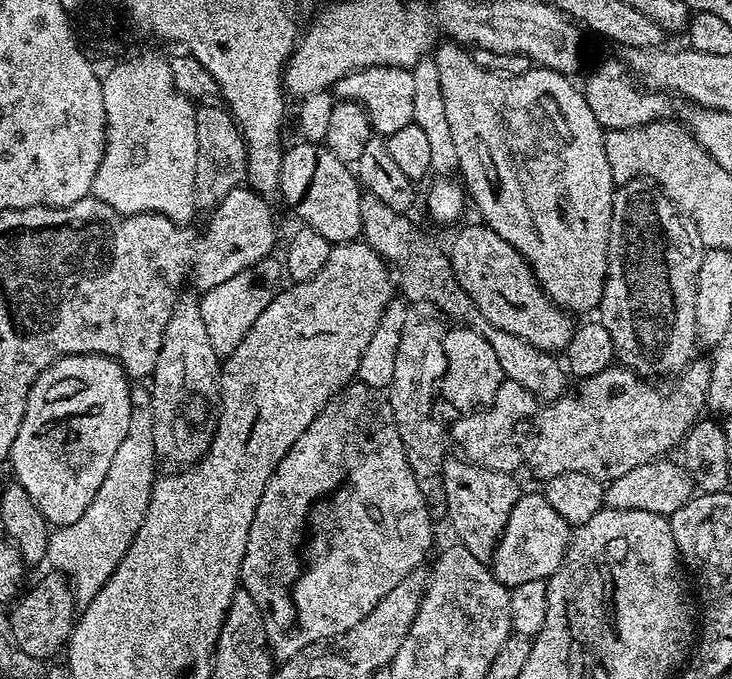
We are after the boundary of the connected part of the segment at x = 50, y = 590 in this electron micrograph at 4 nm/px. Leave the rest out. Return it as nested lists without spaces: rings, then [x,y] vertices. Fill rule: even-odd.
[[[55,570],[48,572],[38,584],[15,601],[16,606],[8,614],[8,629],[12,643],[20,652],[41,661],[47,660],[59,647],[61,649],[65,645],[71,635],[76,612],[71,585],[67,583],[63,573]]]

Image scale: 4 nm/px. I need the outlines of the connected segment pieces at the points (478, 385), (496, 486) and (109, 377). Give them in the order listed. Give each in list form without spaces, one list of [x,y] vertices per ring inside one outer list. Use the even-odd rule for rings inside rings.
[[[452,326],[452,329],[448,333],[445,331],[442,336],[446,368],[444,376],[439,379],[438,392],[454,407],[464,408],[460,410],[468,410],[491,401],[492,393],[506,379],[502,366],[498,366],[498,356],[494,354],[487,335],[475,332],[476,330],[472,326]]]
[[[463,458],[455,459],[445,459],[439,472],[439,483],[442,485],[444,500],[448,503],[448,520],[452,523],[452,532],[460,539],[457,540],[459,547],[465,548],[480,561],[491,561],[498,537],[503,533],[504,524],[522,489],[512,481],[513,477],[509,473],[482,468]]]
[[[64,356],[58,362],[54,362],[46,371],[41,372],[40,377],[36,379],[35,384],[28,392],[24,417],[12,443],[10,465],[12,464],[12,472],[16,475],[13,476],[15,483],[23,486],[26,494],[30,494],[30,502],[34,502],[34,506],[38,506],[38,510],[44,515],[49,525],[63,526],[80,520],[86,506],[94,498],[98,486],[102,484],[102,478],[106,476],[106,470],[110,468],[110,462],[118,450],[118,446],[128,436],[128,427],[134,419],[132,392],[128,389],[128,384],[130,384],[130,377],[124,373],[124,368],[116,360],[111,360],[109,356]]]

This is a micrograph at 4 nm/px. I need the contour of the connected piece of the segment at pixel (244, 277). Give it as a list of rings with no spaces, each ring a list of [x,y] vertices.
[[[275,259],[260,260],[254,266],[234,274],[234,278],[226,278],[222,286],[214,286],[209,292],[203,293],[200,300],[200,313],[202,322],[206,324],[206,334],[210,336],[210,346],[214,346],[217,357],[227,358],[235,350],[238,342],[246,338],[250,326],[266,310],[274,293],[277,291],[276,275],[282,272],[281,265],[275,264]]]

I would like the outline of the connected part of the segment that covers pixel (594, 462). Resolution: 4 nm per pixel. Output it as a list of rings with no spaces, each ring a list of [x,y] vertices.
[[[693,359],[677,377],[678,382],[668,388],[658,388],[644,382],[639,375],[622,366],[607,368],[601,374],[592,375],[581,381],[576,395],[567,393],[543,405],[533,417],[534,426],[527,450],[524,450],[526,468],[545,480],[564,473],[580,473],[607,484],[620,478],[634,467],[644,465],[665,455],[671,447],[677,447],[680,440],[699,417],[703,407],[711,363],[707,360]]]

